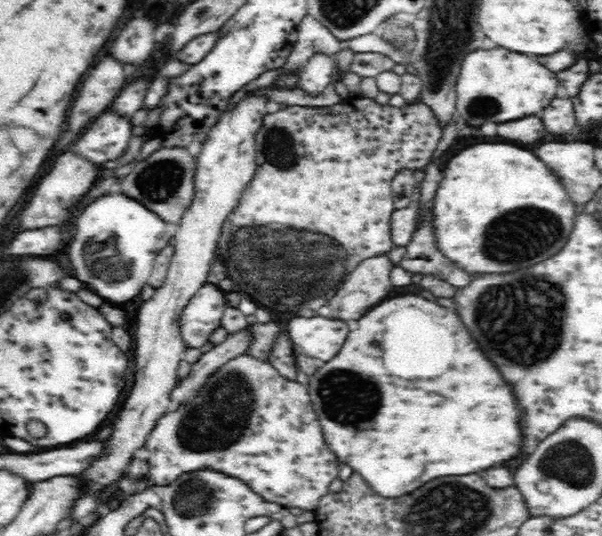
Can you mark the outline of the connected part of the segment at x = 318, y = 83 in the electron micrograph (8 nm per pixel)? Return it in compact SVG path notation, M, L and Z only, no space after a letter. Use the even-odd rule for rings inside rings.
M314 54L304 64L303 73L300 74L300 87L307 95L314 97L332 83L333 58L329 55Z

